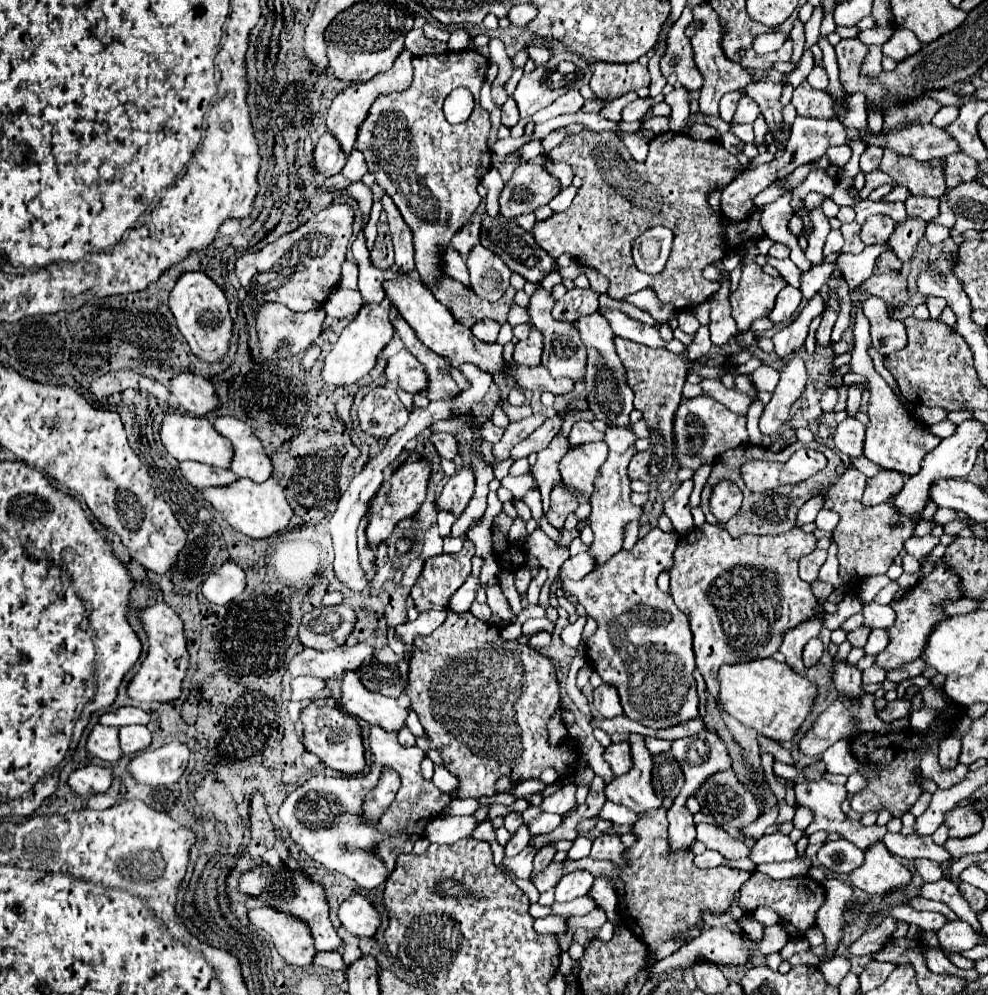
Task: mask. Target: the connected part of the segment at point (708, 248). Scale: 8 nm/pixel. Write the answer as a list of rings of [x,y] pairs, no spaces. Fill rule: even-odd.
[[[584,129],[580,133],[568,135],[554,151],[550,151],[548,157],[554,161],[570,163],[574,175],[582,177],[584,185],[578,189],[578,193],[576,193],[572,205],[566,209],[566,213],[554,213],[550,219],[538,221],[538,225],[534,227],[536,243],[542,249],[546,249],[546,253],[550,253],[554,259],[558,259],[562,253],[568,253],[578,263],[582,263],[586,267],[594,267],[600,273],[604,273],[610,279],[610,291],[608,291],[610,297],[624,297],[624,295],[630,295],[630,293],[650,287],[656,293],[658,301],[662,301],[662,303],[672,303],[678,309],[696,307],[696,305],[704,303],[710,295],[714,295],[720,287],[718,283],[706,281],[702,277],[704,267],[722,259],[726,249],[738,247],[738,243],[744,245],[748,239],[754,239],[764,233],[760,219],[758,219],[760,207],[754,215],[750,215],[742,223],[730,223],[726,219],[718,219],[718,215],[714,215],[714,211],[710,211],[710,203],[706,203],[706,191],[710,191],[710,187],[720,187],[720,185],[732,183],[734,177],[740,175],[740,171],[746,171],[746,167],[752,167],[752,165],[740,167],[738,159],[734,155],[730,155],[722,147],[720,141],[700,141],[700,139],[694,139],[684,133],[666,131],[666,133],[656,135],[648,143],[648,157],[646,157],[646,161],[638,163],[632,159],[632,155],[624,147],[618,133]],[[658,225],[668,227],[674,233],[674,245],[672,245],[670,259],[662,273],[640,275],[640,271],[634,267],[634,261],[632,261],[632,243],[646,229],[658,227]]]

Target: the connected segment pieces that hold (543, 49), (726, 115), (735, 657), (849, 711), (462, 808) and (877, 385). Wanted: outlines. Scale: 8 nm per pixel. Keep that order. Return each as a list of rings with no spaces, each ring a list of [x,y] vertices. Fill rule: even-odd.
[[[546,43],[530,45],[528,47],[528,53],[530,53],[530,59],[534,59],[536,65],[544,65],[550,59],[550,55],[552,55],[552,51],[550,51],[550,47]]]
[[[732,91],[726,97],[722,97],[722,115],[720,115],[720,119],[724,119],[726,123],[730,123],[730,119],[734,117],[738,99],[740,99],[740,93],[738,91]]]
[[[702,523],[694,527],[688,535],[680,537],[678,547],[674,551],[674,567],[670,569],[670,595],[680,611],[688,615],[690,629],[694,633],[694,653],[696,653],[696,667],[700,669],[708,691],[714,695],[718,711],[732,733],[734,741],[742,747],[742,761],[748,771],[750,781],[764,783],[762,765],[760,765],[760,745],[758,745],[758,731],[750,731],[750,727],[742,727],[732,715],[722,711],[720,699],[718,699],[718,669],[726,663],[748,663],[754,659],[772,657],[782,637],[788,629],[800,625],[802,621],[810,619],[814,615],[814,593],[810,583],[802,581],[798,575],[798,559],[812,553],[816,549],[816,537],[810,533],[804,533],[800,527],[792,527],[786,533],[780,535],[740,535],[736,539],[730,537],[726,529],[720,529],[718,525]]]
[[[866,693],[862,699],[836,699],[820,717],[818,721],[814,723],[814,727],[802,737],[800,741],[800,751],[804,755],[812,755],[812,757],[818,757],[822,755],[830,745],[834,745],[836,741],[840,739],[848,739],[852,737],[854,733],[858,731],[904,731],[906,727],[910,727],[908,719],[902,719],[894,725],[890,723],[882,723],[878,717],[876,717],[876,709],[874,709],[874,695]]]
[[[454,798],[448,807],[445,807],[441,815],[449,815],[449,816],[464,816],[464,815],[472,815],[475,811],[480,807],[480,803],[478,800],[473,798],[468,798],[465,800],[460,800],[458,798]]]
[[[856,301],[856,317],[854,317],[854,351],[852,351],[852,371],[866,375],[868,385],[870,385],[870,401],[868,401],[868,417],[870,421],[866,423],[866,443],[864,443],[864,453],[866,457],[884,467],[884,469],[894,469],[900,471],[902,475],[914,475],[920,471],[920,461],[930,453],[942,439],[932,435],[926,425],[922,425],[904,405],[900,399],[892,393],[890,385],[876,373],[872,359],[868,355],[870,347],[870,323],[866,323],[866,317],[862,315],[862,303]]]

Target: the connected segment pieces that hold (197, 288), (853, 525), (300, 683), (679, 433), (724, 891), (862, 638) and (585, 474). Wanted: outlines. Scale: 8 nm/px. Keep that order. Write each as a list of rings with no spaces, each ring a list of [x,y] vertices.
[[[184,273],[172,295],[170,309],[176,317],[176,325],[184,339],[188,341],[192,353],[206,363],[220,363],[228,355],[230,339],[232,339],[232,317],[228,313],[228,299],[224,291],[204,273]]]
[[[850,467],[824,497],[824,509],[832,509],[840,515],[832,539],[838,545],[836,557],[840,561],[840,575],[850,585],[860,583],[868,575],[884,575],[888,567],[894,563],[896,555],[902,551],[904,541],[912,537],[912,531],[916,527],[916,523],[912,523],[908,517],[894,511],[892,501],[886,501],[876,507],[862,507],[860,499],[864,489],[866,477]]]
[[[310,675],[298,677],[292,681],[292,701],[310,701],[324,687],[326,687],[326,683],[318,677],[310,677]]]
[[[712,397],[684,399],[674,417],[674,433],[676,433],[680,467],[690,467],[690,469],[698,469],[706,461],[714,461],[716,455],[720,455],[730,447],[748,443],[746,417],[728,411],[722,403],[718,403]]]
[[[662,807],[642,813],[634,829],[638,839],[626,853],[628,867],[622,869],[622,867],[616,867],[614,863],[594,861],[590,857],[576,861],[565,860],[561,863],[551,862],[540,875],[534,875],[532,883],[540,893],[544,893],[556,887],[560,877],[570,871],[586,870],[592,875],[612,877],[614,889],[618,895],[618,915],[622,923],[628,925],[644,941],[644,945],[654,951],[656,959],[664,959],[674,951],[678,951],[678,947],[682,947],[682,941],[676,941],[674,933],[700,923],[702,911],[724,913],[730,907],[742,883],[750,879],[752,871],[738,871],[738,869],[730,869],[728,865],[718,865],[714,869],[698,869],[692,863],[694,853],[690,849],[668,853],[668,847],[666,847],[668,823],[666,823],[666,809]]]
[[[862,625],[862,627],[858,627],[858,629],[854,629],[854,631],[848,633],[848,641],[852,643],[852,647],[864,647],[868,635],[870,635],[870,629]]]
[[[604,441],[582,443],[568,449],[568,453],[558,463],[562,483],[582,493],[582,497],[590,497],[594,491],[596,473],[600,465],[606,461],[606,457],[608,457],[608,447]]]

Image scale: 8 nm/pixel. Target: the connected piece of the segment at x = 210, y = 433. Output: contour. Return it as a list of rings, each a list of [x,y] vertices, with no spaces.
[[[172,413],[162,421],[160,439],[162,439],[162,445],[166,447],[166,451],[178,461],[198,461],[198,463],[206,463],[206,465],[212,465],[212,467],[228,469],[230,459],[234,457],[232,443],[226,437],[222,437],[214,429],[210,419],[206,419],[206,417],[192,417],[192,415]]]

